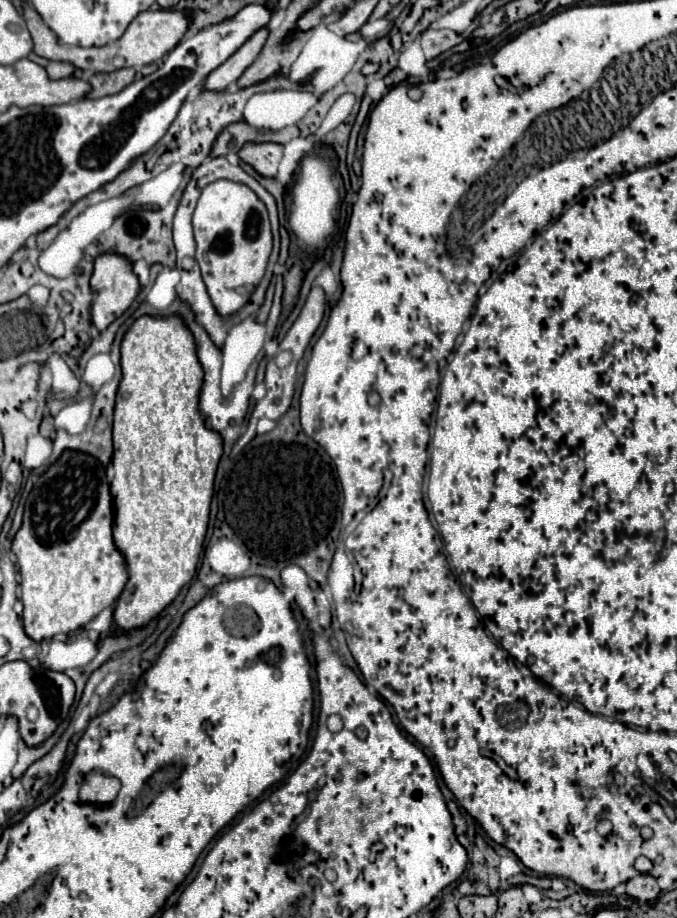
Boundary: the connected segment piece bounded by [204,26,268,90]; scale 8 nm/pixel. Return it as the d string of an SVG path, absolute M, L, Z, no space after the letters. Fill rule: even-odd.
M268 26L260 28L260 32L254 32L224 64L220 64L216 70L210 72L204 88L226 90L228 86L232 86L242 76L242 72L256 60L266 38L268 38Z

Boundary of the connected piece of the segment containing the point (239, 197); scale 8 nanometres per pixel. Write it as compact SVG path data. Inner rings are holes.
M216 180L202 190L202 196L194 210L192 226L194 226L194 238L196 238L196 262L200 264L208 294L220 314L224 316L234 314L250 300L254 286L258 286L258 282L264 276L264 270L272 252L272 232L270 232L268 210L264 202L246 184L236 184L232 180Z

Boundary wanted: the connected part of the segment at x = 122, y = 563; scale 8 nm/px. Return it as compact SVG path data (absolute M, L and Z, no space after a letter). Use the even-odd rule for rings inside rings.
M64 450L60 460L56 460L40 476L38 486L32 486L32 492L26 498L22 526L12 542L12 552L16 554L22 576L20 578L20 588L22 588L20 598L24 604L22 622L26 634L32 640L40 642L56 634L76 632L120 596L120 592L128 582L128 570L124 554L114 544L112 522L114 522L114 508L104 466L98 460L88 458L84 452Z

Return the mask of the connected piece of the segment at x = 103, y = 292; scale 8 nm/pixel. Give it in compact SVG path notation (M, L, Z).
M106 252L104 256L96 256L94 260L94 272L90 276L90 288L94 292L92 298L92 308L90 308L90 318L92 324L98 330L106 330L108 324L118 318L136 298L140 290L140 282L132 270L132 262L124 260L124 256L116 256L116 252Z

